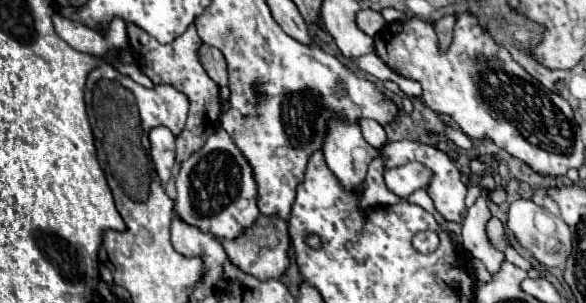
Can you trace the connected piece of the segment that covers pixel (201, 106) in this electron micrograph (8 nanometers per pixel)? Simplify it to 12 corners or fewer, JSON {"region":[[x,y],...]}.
{"region":[[127,24],[129,52],[153,84],[189,100],[177,136],[177,166],[219,122],[219,86],[199,62],[191,24],[159,44]]}

